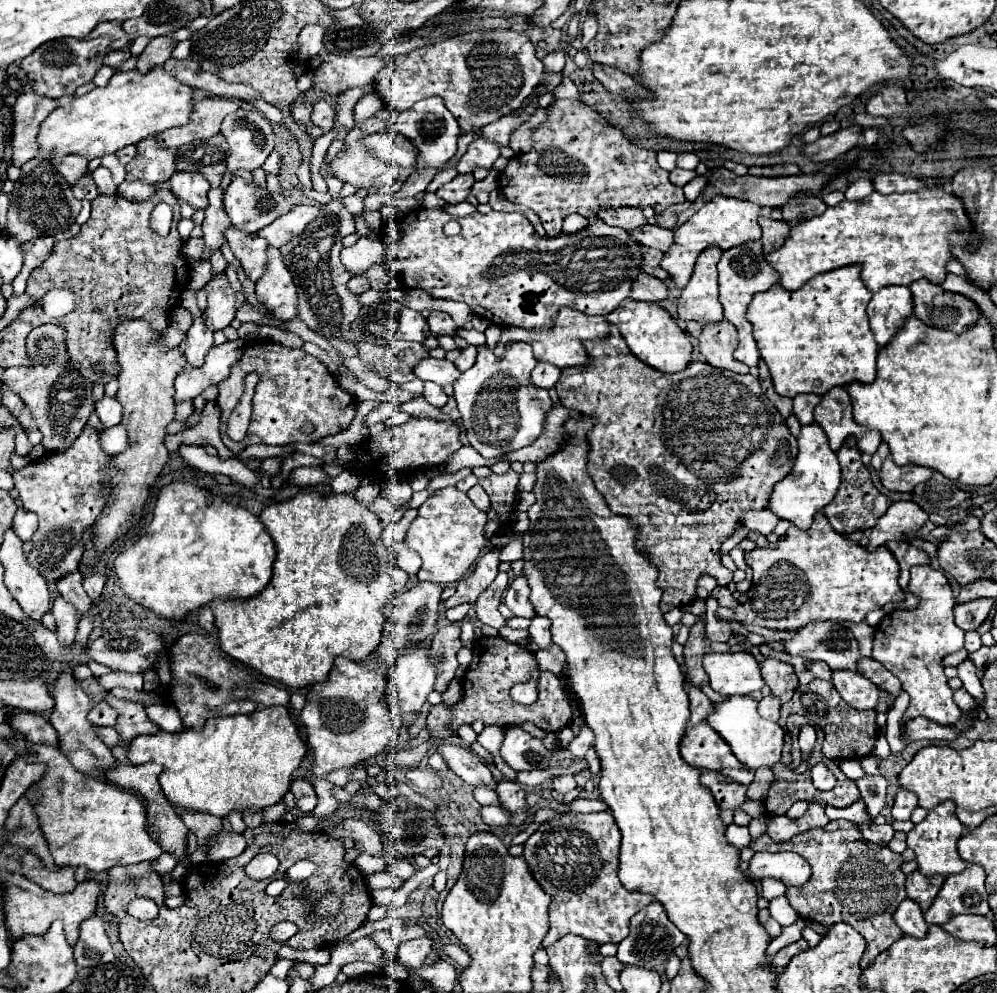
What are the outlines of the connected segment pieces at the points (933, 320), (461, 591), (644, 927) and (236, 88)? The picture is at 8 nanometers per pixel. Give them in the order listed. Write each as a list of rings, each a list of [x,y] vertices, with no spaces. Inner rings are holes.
[[[917,280],[909,290],[915,306],[913,314],[933,328],[963,332],[973,328],[981,316],[981,310],[969,298],[947,292],[929,280]]]
[[[489,550],[485,552],[475,570],[469,572],[469,576],[465,576],[465,580],[461,580],[461,584],[457,584],[457,592],[453,598],[449,598],[445,602],[445,608],[453,608],[459,604],[475,604],[477,598],[481,596],[481,592],[495,580],[497,576],[497,566],[499,566],[499,550]]]
[[[651,902],[647,908],[643,908],[641,912],[637,912],[631,918],[631,932],[619,944],[617,958],[625,966],[639,966],[639,968],[647,968],[647,970],[661,970],[663,962],[667,962],[669,956],[673,954],[673,950],[679,944],[683,944],[683,942],[685,942],[683,932],[679,928],[675,928],[673,922],[669,922],[669,918],[665,916],[665,910],[661,908],[661,904]]]
[[[169,58],[163,68],[171,76],[175,76],[181,84],[185,84],[185,86],[189,86],[193,90],[199,88],[199,90],[205,90],[207,94],[227,96],[227,98],[261,98],[259,92],[253,92],[253,88],[241,86],[241,84],[223,82],[221,78],[213,76],[211,72],[201,70],[193,60],[175,60],[175,58]]]

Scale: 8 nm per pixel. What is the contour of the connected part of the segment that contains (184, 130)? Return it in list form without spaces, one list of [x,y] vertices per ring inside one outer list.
[[[205,98],[195,104],[189,124],[181,126],[181,128],[173,128],[169,132],[161,132],[161,136],[155,136],[155,140],[157,140],[157,144],[161,144],[161,148],[173,148],[173,150],[183,144],[195,142],[195,140],[207,140],[207,138],[219,134],[219,126],[221,126],[223,118],[239,106],[241,106],[241,102],[237,102],[237,100]]]

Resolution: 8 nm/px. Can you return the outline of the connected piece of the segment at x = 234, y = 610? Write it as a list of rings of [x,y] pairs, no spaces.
[[[299,492],[287,502],[267,506],[259,520],[273,538],[277,550],[273,578],[255,598],[239,602],[215,600],[211,604],[221,650],[289,688],[305,688],[323,682],[337,656],[351,658],[353,662],[367,658],[381,640],[385,622],[381,608],[391,596],[399,594],[409,580],[395,562],[385,562],[387,548],[381,540],[383,524],[379,518],[351,494],[319,496],[317,492]]]

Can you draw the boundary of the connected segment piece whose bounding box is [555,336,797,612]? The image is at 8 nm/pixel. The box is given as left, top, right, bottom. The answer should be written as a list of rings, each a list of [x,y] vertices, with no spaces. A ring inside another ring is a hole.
[[[611,336],[603,342],[585,342],[585,350],[589,354],[589,362],[585,366],[575,366],[575,368],[565,368],[561,370],[561,378],[557,382],[557,394],[559,400],[565,408],[581,412],[589,418],[595,420],[595,426],[587,432],[587,440],[589,440],[589,464],[587,464],[587,472],[595,484],[595,488],[603,494],[607,506],[611,508],[613,514],[619,516],[629,516],[633,526],[639,528],[637,532],[637,540],[635,546],[637,550],[645,550],[647,558],[651,564],[657,566],[659,570],[659,578],[657,578],[657,588],[663,592],[661,596],[661,612],[669,612],[671,608],[683,608],[687,606],[691,600],[695,600],[695,588],[697,588],[697,580],[704,575],[710,575],[716,578],[718,586],[728,586],[732,581],[733,572],[723,566],[720,558],[721,544],[725,542],[725,538],[739,528],[739,518],[747,512],[747,510],[763,510],[769,498],[769,492],[773,490],[773,486],[783,480],[789,470],[793,468],[793,460],[797,454],[797,440],[789,434],[781,414],[777,412],[777,408],[767,400],[767,396],[763,394],[759,380],[751,374],[741,376],[735,372],[721,372],[719,368],[713,368],[709,364],[703,362],[691,362],[689,368],[685,368],[685,372],[677,372],[673,376],[669,374],[661,374],[655,372],[653,368],[649,368],[647,364],[641,364],[641,360],[637,360],[623,336]]]

